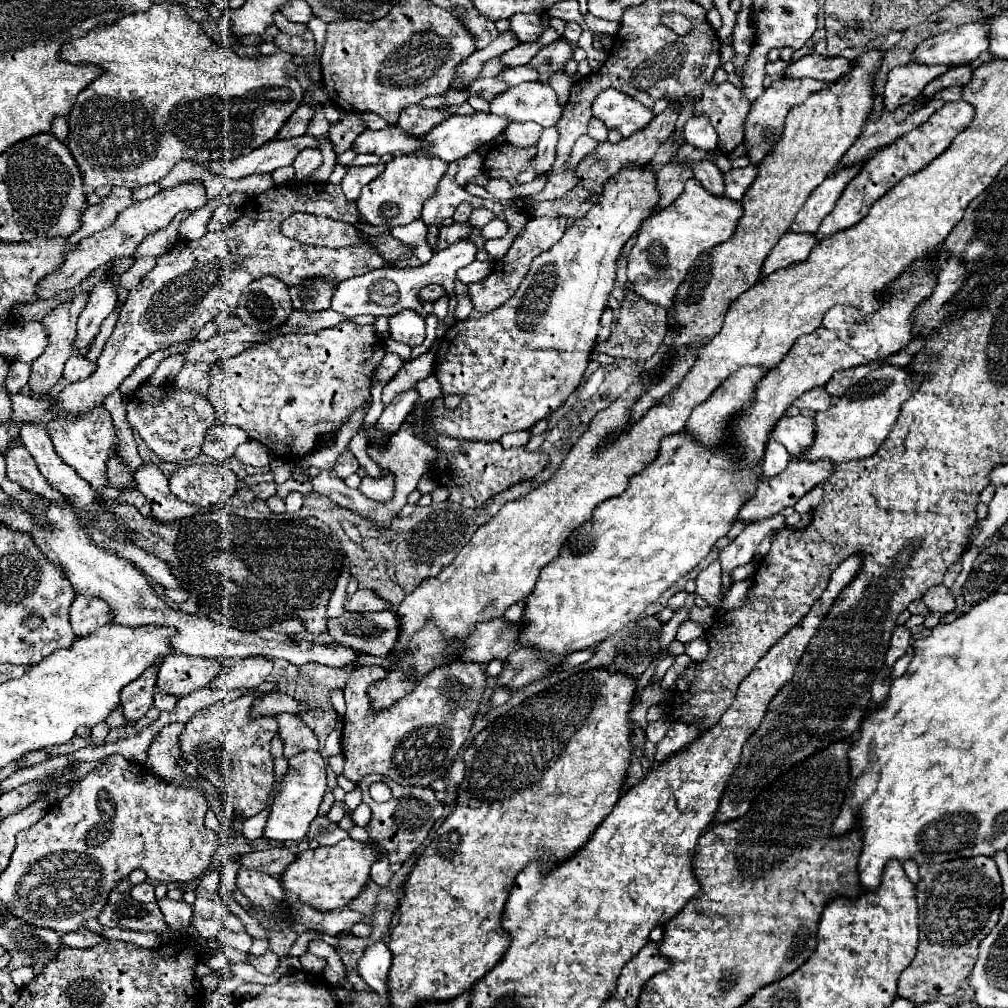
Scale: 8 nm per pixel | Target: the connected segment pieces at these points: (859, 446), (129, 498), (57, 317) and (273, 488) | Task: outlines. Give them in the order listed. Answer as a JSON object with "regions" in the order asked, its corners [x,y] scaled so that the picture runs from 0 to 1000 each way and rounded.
{"regions":[[[[884,361],[868,365],[858,377],[854,377],[854,381],[842,385],[842,389],[834,393],[828,403],[809,411],[809,438],[795,454],[803,458],[820,454],[826,460],[834,460],[866,452],[890,419],[896,397],[900,397],[916,377],[918,375],[914,371],[904,371],[900,365]]],[[[128,484],[128,486],[124,486],[116,496],[118,496],[118,498],[124,498],[124,500],[132,500],[142,512],[150,512],[148,498],[144,496],[144,492],[140,492],[140,488],[138,488],[136,484]]],[[[86,290],[74,292],[70,298],[64,298],[63,302],[55,304],[55,306],[41,317],[45,329],[49,329],[49,341],[47,341],[45,349],[43,349],[35,359],[31,359],[29,383],[33,385],[33,391],[35,391],[35,393],[45,393],[45,391],[49,391],[49,387],[51,387],[51,385],[57,381],[57,377],[61,375],[61,371],[63,371],[63,361],[64,361],[64,357],[72,351],[72,333],[76,333],[76,327],[74,327],[74,323],[76,323],[76,313],[80,312],[80,306],[84,306],[86,294],[88,294]]],[[[261,478],[261,480],[255,480],[255,482],[249,482],[249,488],[253,490],[253,494],[265,496],[265,494],[273,492],[273,488],[275,488],[275,480],[273,480],[273,478]]]]}

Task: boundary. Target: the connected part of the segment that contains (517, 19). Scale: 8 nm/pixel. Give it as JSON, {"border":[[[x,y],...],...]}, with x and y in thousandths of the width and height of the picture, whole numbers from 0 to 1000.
{"border":[[[511,14],[505,18],[507,30],[513,34],[517,42],[533,42],[539,34],[537,16],[533,14]]]}

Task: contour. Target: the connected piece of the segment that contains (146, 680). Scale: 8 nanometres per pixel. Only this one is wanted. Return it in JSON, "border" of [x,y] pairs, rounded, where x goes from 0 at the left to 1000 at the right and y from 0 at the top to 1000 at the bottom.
{"border":[[[156,659],[152,663],[146,663],[140,669],[140,673],[132,675],[132,679],[126,679],[124,687],[120,687],[122,710],[128,718],[140,714],[146,708],[146,704],[152,700],[154,677],[156,677]]]}

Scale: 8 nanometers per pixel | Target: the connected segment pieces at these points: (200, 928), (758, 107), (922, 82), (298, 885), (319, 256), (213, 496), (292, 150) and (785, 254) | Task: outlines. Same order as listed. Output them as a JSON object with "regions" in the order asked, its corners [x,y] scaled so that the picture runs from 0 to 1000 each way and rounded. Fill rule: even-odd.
{"regions":[[[[205,863],[197,873],[193,887],[195,893],[191,897],[189,919],[197,925],[197,929],[213,933],[221,923],[221,911],[225,907],[225,899],[217,889],[217,863]]],[[[775,77],[773,85],[767,83],[759,89],[759,93],[743,109],[743,115],[739,119],[739,145],[741,145],[741,155],[745,157],[745,163],[751,163],[753,159],[757,159],[761,153],[767,151],[769,143],[775,139],[777,121],[779,121],[785,105],[797,101],[801,95],[805,95],[807,91],[811,91],[818,85],[822,85],[822,81],[814,81],[814,79],[807,79],[807,77],[797,77],[797,79]],[[761,129],[767,129],[767,135],[763,135],[763,141],[761,141]]],[[[898,63],[890,65],[882,71],[880,83],[878,83],[878,97],[876,103],[880,109],[888,109],[894,103],[900,103],[902,99],[910,97],[916,87],[928,79],[930,75],[938,73],[939,67],[936,63],[930,65],[918,65],[918,63]]],[[[342,831],[332,839],[316,839],[311,843],[303,843],[285,859],[279,869],[279,877],[299,895],[314,903],[336,903],[342,901],[348,893],[352,893],[362,881],[362,877],[368,873],[366,861],[370,853],[374,853],[374,845],[370,845],[368,839],[350,831]]],[[[291,181],[245,196],[239,214],[221,228],[205,230],[201,236],[191,240],[176,238],[166,252],[156,256],[154,266],[140,278],[140,282],[128,290],[116,323],[96,355],[96,367],[84,377],[66,381],[66,385],[57,393],[57,403],[61,407],[55,413],[74,415],[92,403],[100,403],[104,393],[116,387],[118,381],[148,351],[164,347],[176,339],[191,337],[209,315],[219,310],[229,312],[235,306],[233,300],[237,298],[241,286],[255,276],[273,274],[285,284],[311,274],[324,274],[338,280],[382,264],[382,258],[366,242],[326,248],[305,246],[285,234],[279,234],[279,220],[283,218],[283,212],[291,210],[324,214],[346,222],[354,222],[356,218],[354,202],[340,194],[336,183],[313,181],[303,185]]],[[[191,460],[172,468],[168,484],[178,496],[205,506],[235,488],[235,472],[217,460]]],[[[301,133],[289,139],[269,139],[267,143],[261,143],[249,153],[237,155],[233,159],[215,159],[207,163],[209,173],[225,175],[225,177],[243,177],[249,173],[261,173],[271,171],[279,165],[289,165],[295,153],[303,147],[316,147],[316,139],[313,135]]],[[[781,230],[779,234],[775,234],[771,244],[761,254],[761,258],[757,262],[757,268],[755,268],[755,274],[763,274],[773,266],[781,266],[785,262],[797,260],[811,242],[813,242],[813,238],[807,232]]]]}

